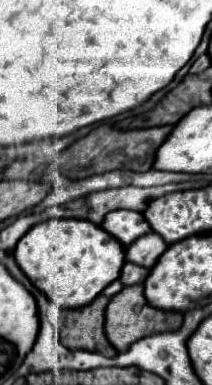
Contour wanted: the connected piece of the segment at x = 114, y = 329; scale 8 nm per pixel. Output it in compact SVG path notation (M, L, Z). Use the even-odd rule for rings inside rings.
M131 285L131 287L123 287L121 293L113 295L109 299L109 305L107 305L107 313L105 313L105 333L107 333L107 339L111 341L111 345L117 349L117 351L125 351L129 349L131 343L135 343L137 339L143 339L145 335L153 335L153 333L161 333L161 331L177 331L183 323L183 313L177 313L173 311L173 325L165 325L167 323L167 311L163 309L153 309L153 315L151 315L151 309L149 309L149 303L145 301L143 297L143 285Z

